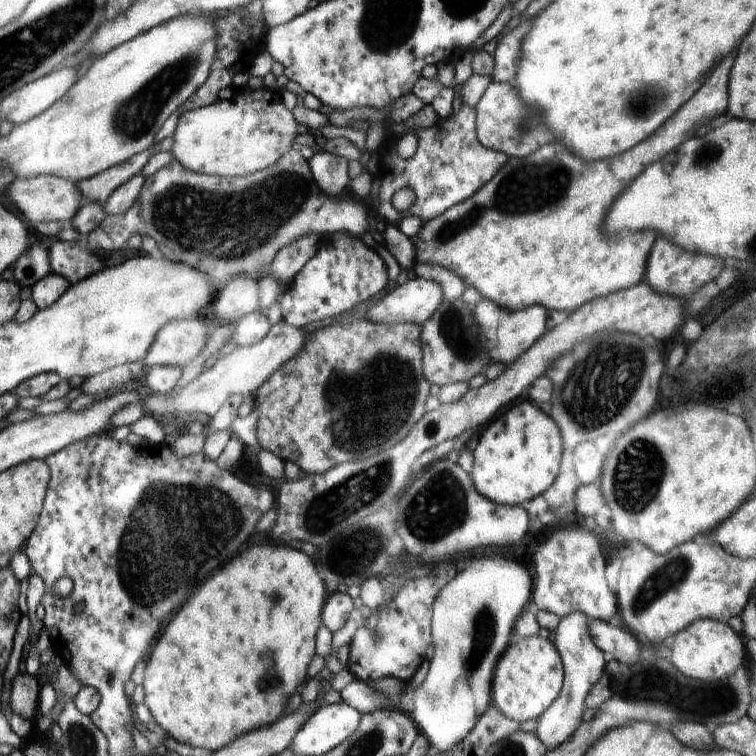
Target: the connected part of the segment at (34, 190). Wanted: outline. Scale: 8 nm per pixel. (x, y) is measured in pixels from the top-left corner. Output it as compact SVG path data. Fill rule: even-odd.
M38 175L30 178L15 178L14 182L6 190L10 201L22 212L34 225L45 222L60 222L67 226L72 221L78 208L84 203L81 190L77 183L70 179L60 178L54 175Z

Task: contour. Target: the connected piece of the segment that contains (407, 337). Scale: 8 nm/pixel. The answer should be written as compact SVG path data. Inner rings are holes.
M354 312L307 333L298 356L282 364L256 392L256 438L260 446L284 462L297 464L309 475L324 474L342 462L362 460L396 446L424 416L424 404L430 395L432 384L426 380L422 366L421 334L419 324L374 324Z

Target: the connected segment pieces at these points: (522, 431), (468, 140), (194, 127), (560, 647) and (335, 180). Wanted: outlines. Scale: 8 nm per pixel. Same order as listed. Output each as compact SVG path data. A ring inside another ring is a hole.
M517 401L511 404L477 433L479 441L473 450L472 472L468 474L474 482L476 492L492 502L496 502L496 504L522 506L524 502L544 494L560 473L560 461L564 448L560 444L558 426L544 412L540 412L536 406L532 406L530 402L518 404Z
M462 104L446 118L438 117L434 126L416 128L414 134L418 138L418 147L409 159L396 154L395 145L402 135L386 134L378 150L380 168L377 177L380 179L380 189L376 198L378 208L374 211L380 219L397 226L405 216L420 217L423 223L428 222L455 204L470 198L502 168L502 164L506 164L507 154L482 146L476 134L475 120L475 108ZM404 186L414 190L416 202L406 212L396 212L390 202L394 194Z
M246 88L243 92L236 91L230 99L218 99L214 104L180 114L172 136L173 158L188 170L228 178L243 177L276 164L286 150L295 144L298 124L292 116L292 111L282 103L281 95L274 96L274 93L277 91L267 88L258 92Z
M575 610L564 618L559 618L558 628L555 630L553 644L556 650L560 652L564 668L563 685L556 700L552 702L548 709L545 710L538 718L536 726L536 736L542 740L542 744L548 750L554 750L562 746L570 736L577 732L578 726L584 722L584 710L586 696L594 684L600 680L600 676L606 668L603 652L594 644L588 626L591 619L583 612Z
M327 151L315 152L307 160L310 170L326 196L338 196L348 184L348 160Z

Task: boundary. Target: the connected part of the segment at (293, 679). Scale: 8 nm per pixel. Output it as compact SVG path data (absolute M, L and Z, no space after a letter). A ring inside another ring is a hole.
M254 544L250 548L246 548L244 552L240 552L238 556L234 556L226 566L224 566L224 574L222 568L216 572L216 580L214 576L202 584L202 588L178 610L178 614L174 616L174 620L170 622L170 626L164 630L162 638L150 649L149 659L145 666L144 674L144 702L143 704L150 710L153 720L164 730L165 734L174 738L182 744L188 744L192 747L204 748L206 751L221 750L224 746L228 746L230 742L234 742L235 738L252 732L252 730L272 724L280 719L286 708L289 698L296 693L296 688L306 680L307 670L315 655L316 634L321 628L322 609L326 600L326 588L323 580L318 578L318 570L314 566L314 562L288 546L276 546L276 544Z

